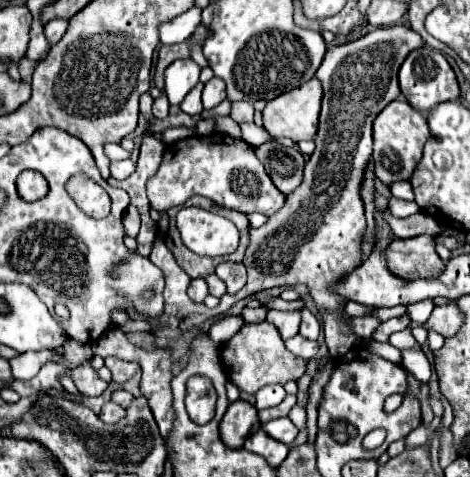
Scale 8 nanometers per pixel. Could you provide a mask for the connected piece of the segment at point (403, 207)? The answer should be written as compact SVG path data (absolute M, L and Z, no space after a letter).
M391 198L391 200L389 200L389 210L391 210L391 214L395 217L406 218L419 212L420 208L415 202Z

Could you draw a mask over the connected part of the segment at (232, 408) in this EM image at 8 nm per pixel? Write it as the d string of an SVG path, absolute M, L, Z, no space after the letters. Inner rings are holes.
M237 400L237 402L229 404L229 408L227 408L227 412L219 424L221 440L227 448L241 448L245 438L257 426L259 426L257 408L245 400Z

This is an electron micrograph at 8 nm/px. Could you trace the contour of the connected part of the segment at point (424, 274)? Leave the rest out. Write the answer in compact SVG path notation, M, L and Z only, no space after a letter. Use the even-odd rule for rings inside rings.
M431 236L394 240L387 246L389 270L399 278L437 278L445 268L443 260L435 252L435 242Z

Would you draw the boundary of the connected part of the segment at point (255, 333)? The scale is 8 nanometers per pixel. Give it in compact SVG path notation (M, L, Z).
M267 320L245 324L233 338L219 346L219 352L229 382L247 394L255 394L265 384L285 384L289 380L297 382L307 370L307 360L301 360L285 350L279 330Z

